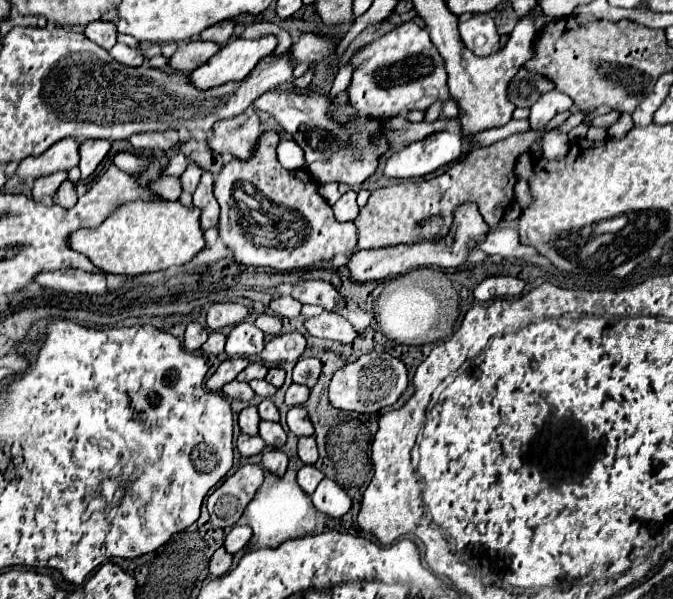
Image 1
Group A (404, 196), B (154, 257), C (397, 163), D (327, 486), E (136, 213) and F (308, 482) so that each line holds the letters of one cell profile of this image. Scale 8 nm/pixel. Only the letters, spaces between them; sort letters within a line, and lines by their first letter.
A
B E
C
D
F

